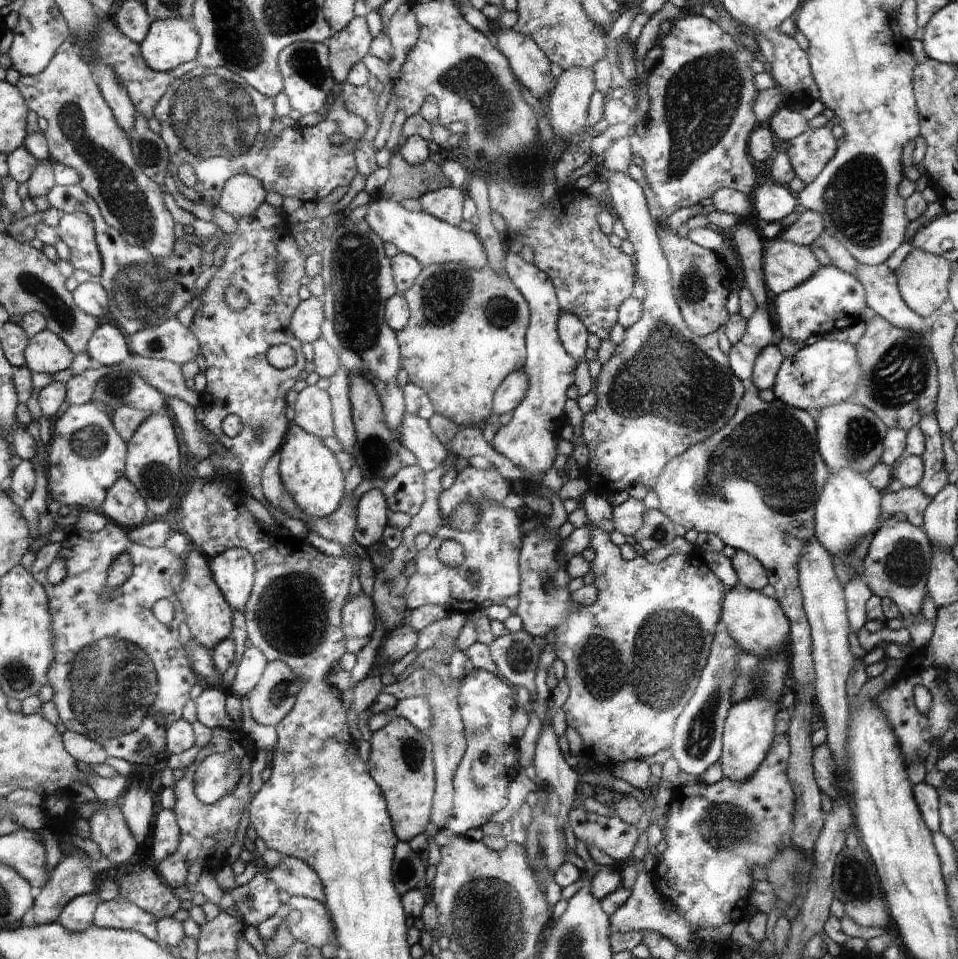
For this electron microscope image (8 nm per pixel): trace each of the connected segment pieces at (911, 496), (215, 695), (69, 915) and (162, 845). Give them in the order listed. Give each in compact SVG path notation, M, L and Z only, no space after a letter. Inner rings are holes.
M906 488L898 490L898 492L888 493L882 492L881 512L882 521L890 516L895 516L896 512L902 512L906 515L908 521L912 525L921 528L923 526L923 516L926 507L933 498L926 496L920 488Z
M210 686L197 698L199 720L203 724L213 730L217 728L228 728L232 730L242 728L228 714L229 692L229 690L222 687Z
M96 892L78 896L70 901L58 919L70 931L84 932L95 925L96 911L100 904L102 902Z
M163 809L157 814L154 828L152 829L153 860L159 864L178 852L182 840L182 828L178 814L172 809Z

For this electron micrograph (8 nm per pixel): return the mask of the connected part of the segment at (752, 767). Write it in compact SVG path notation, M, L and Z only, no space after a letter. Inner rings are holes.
M765 697L746 699L740 703L734 703L730 707L723 726L723 751L721 754L723 776L744 782L760 770L764 765L764 760L768 758L773 740L777 736L775 724L776 714L779 710L778 701L768 702Z

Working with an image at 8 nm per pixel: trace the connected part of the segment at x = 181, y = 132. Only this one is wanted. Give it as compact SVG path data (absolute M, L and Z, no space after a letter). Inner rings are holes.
M199 66L186 76L176 79L168 94L158 104L155 117L162 124L163 135L172 149L169 174L174 178L178 190L192 202L214 208L221 204L229 180L237 174L252 174L262 182L267 193L278 192L283 198L288 196L308 204L322 200L338 186L348 186L357 173L354 150L358 140L366 132L366 121L354 112L350 112L338 94L333 98L323 122L312 127L296 125L292 128L284 128L276 138L272 134L274 106L276 102L272 98L266 98L260 92L256 92L251 84L246 84L246 77L234 74L230 69ZM186 163L190 164L197 174L198 182L194 187L187 187L178 177L178 168Z

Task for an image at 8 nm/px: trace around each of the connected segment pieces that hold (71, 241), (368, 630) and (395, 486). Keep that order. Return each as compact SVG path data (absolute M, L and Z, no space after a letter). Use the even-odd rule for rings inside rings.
M86 212L65 213L58 228L61 239L72 252L72 263L99 278L105 271L105 260L97 241L97 224Z
M357 588L345 604L342 617L344 632L349 650L357 654L370 642L378 624L371 596Z
M420 465L402 467L392 479L381 486L390 512L406 512L410 516L418 514L425 501L425 472Z

